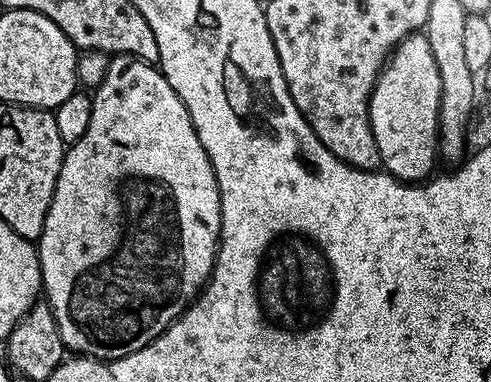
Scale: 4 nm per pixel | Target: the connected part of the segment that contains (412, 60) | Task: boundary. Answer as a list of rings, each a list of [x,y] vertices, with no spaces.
[[[413,34],[405,38],[405,40],[397,44],[392,50],[391,56],[388,58],[388,63],[384,65],[384,69],[380,72],[380,77],[376,80],[374,90],[368,99],[368,117],[370,118],[370,130],[374,134],[374,142],[378,146],[378,154],[380,155],[380,163],[383,171],[390,173],[394,178],[404,180],[407,184],[421,183],[433,175],[436,162],[438,163],[438,147],[437,136],[439,134],[439,98],[442,93],[442,81],[439,78],[438,65],[434,62],[434,53],[430,50],[430,42],[424,34]]]

